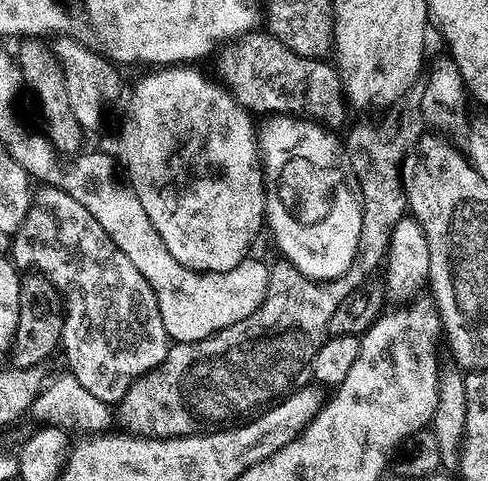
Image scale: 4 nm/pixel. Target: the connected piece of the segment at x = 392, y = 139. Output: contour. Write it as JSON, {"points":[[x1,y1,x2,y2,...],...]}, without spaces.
{"points":[[409,112,409,128,401,127,401,132,397,132,397,136,389,136,389,140,377,140,377,148,361,148,361,144,357,144,357,132,349,128,343,140,343,152,355,184,357,179,356,187,359,189,363,213,361,241,351,267,333,280,313,280,304,276,288,260,278,259,278,264,272,265,269,274,269,289,265,301,255,310,255,314,247,314,243,322,235,322,235,326,227,326,202,340,186,344,174,343,161,364,133,381,125,397,116,405,116,423,125,429,126,426,133,426,131,422,141,422,141,430,145,437,153,437,153,426,155,437,159,437,159,426,167,428,173,437,223,431,225,428,233,428,259,418,281,400,287,399,297,388,310,383,315,354,319,354,319,346,323,346,323,342,329,336,328,322,331,314,335,313,345,298,366,283,364,280,376,268,378,271,382,267,389,250,391,234,397,223,407,214,405,183,401,180,401,166,406,156,402,154,401,148,405,148,405,144,409,144,413,136,424,136,426,132,425,119,423,116,417,116,417,112]]}

